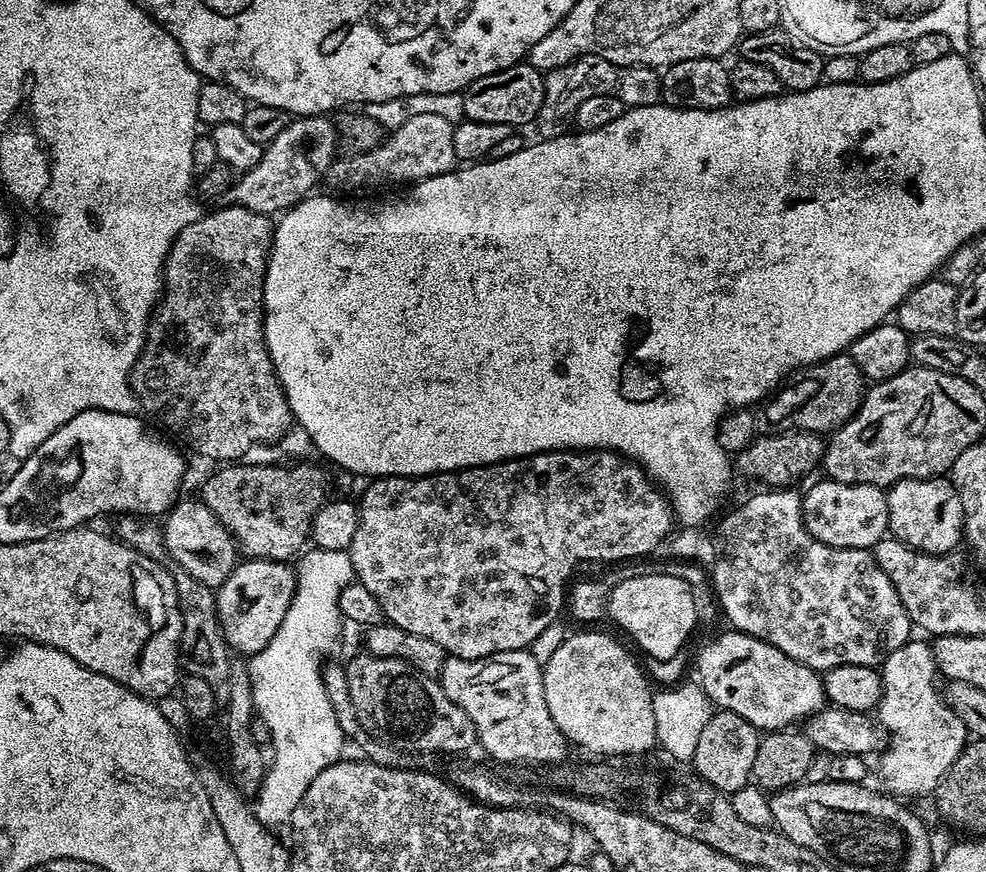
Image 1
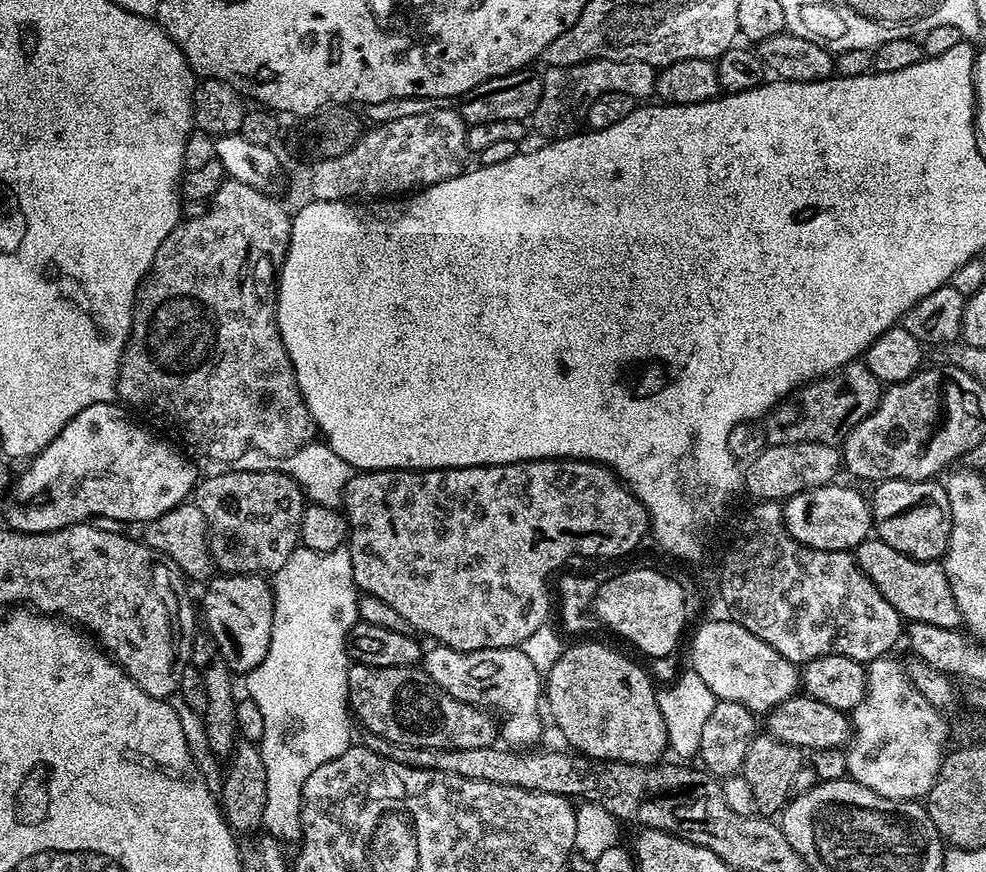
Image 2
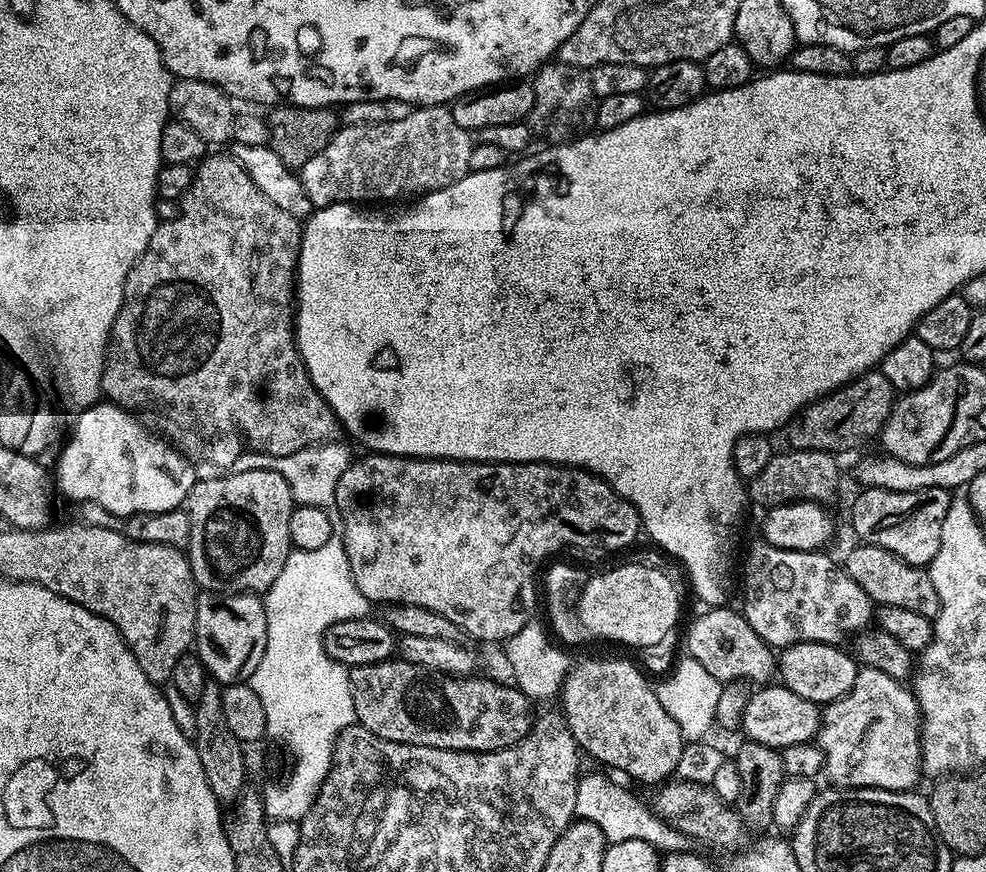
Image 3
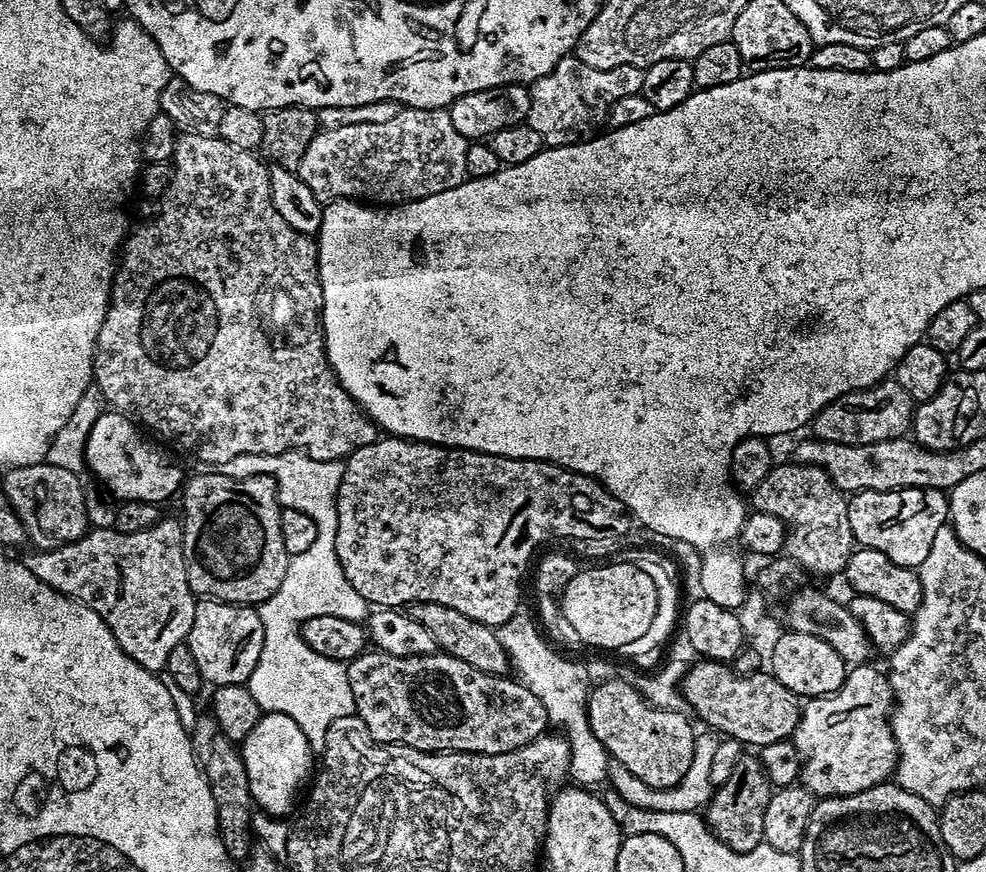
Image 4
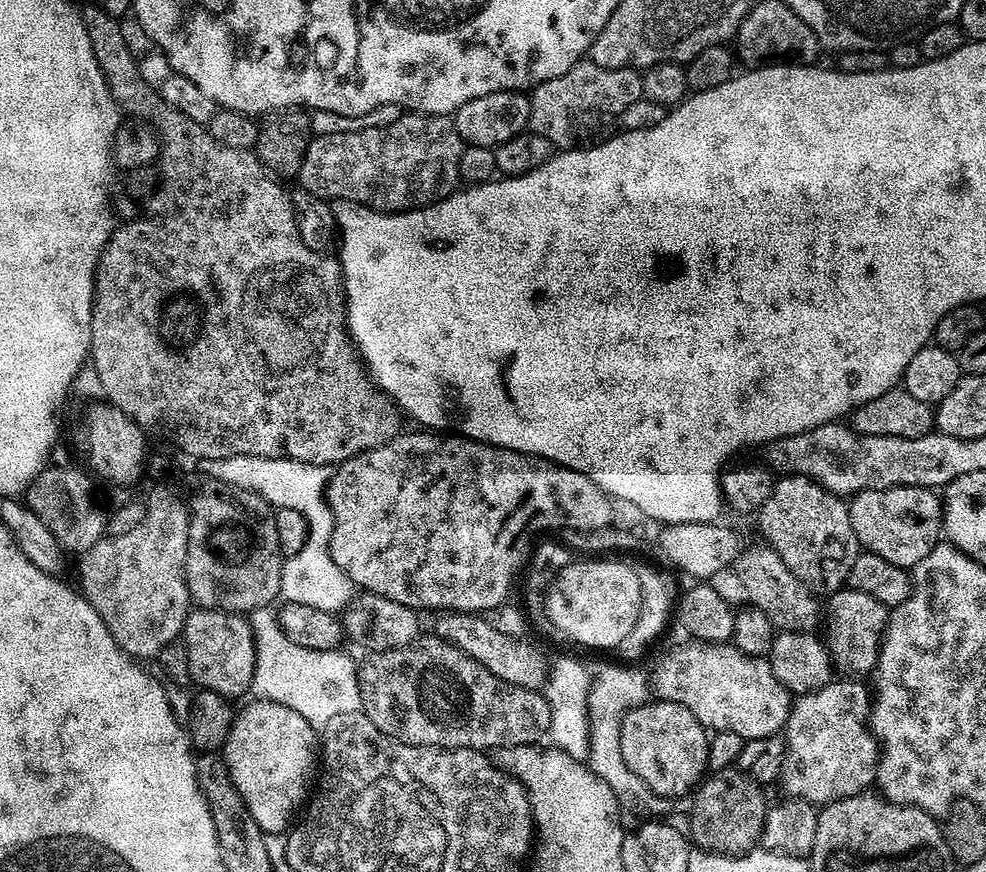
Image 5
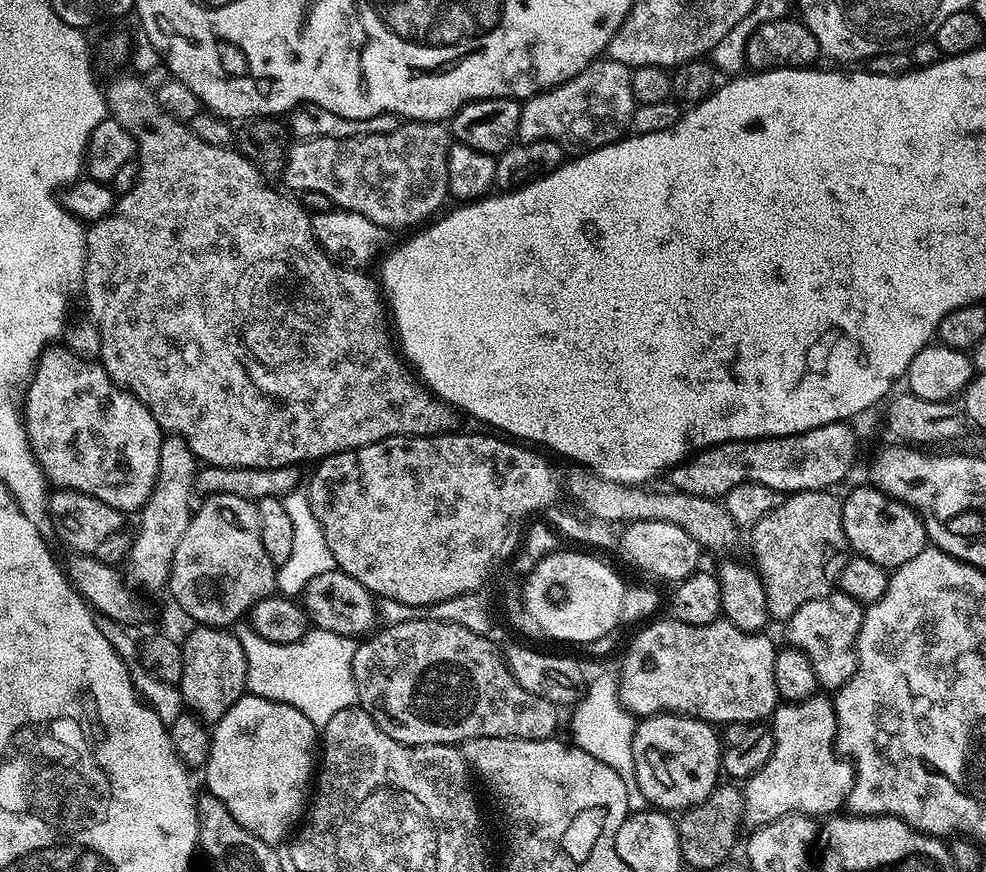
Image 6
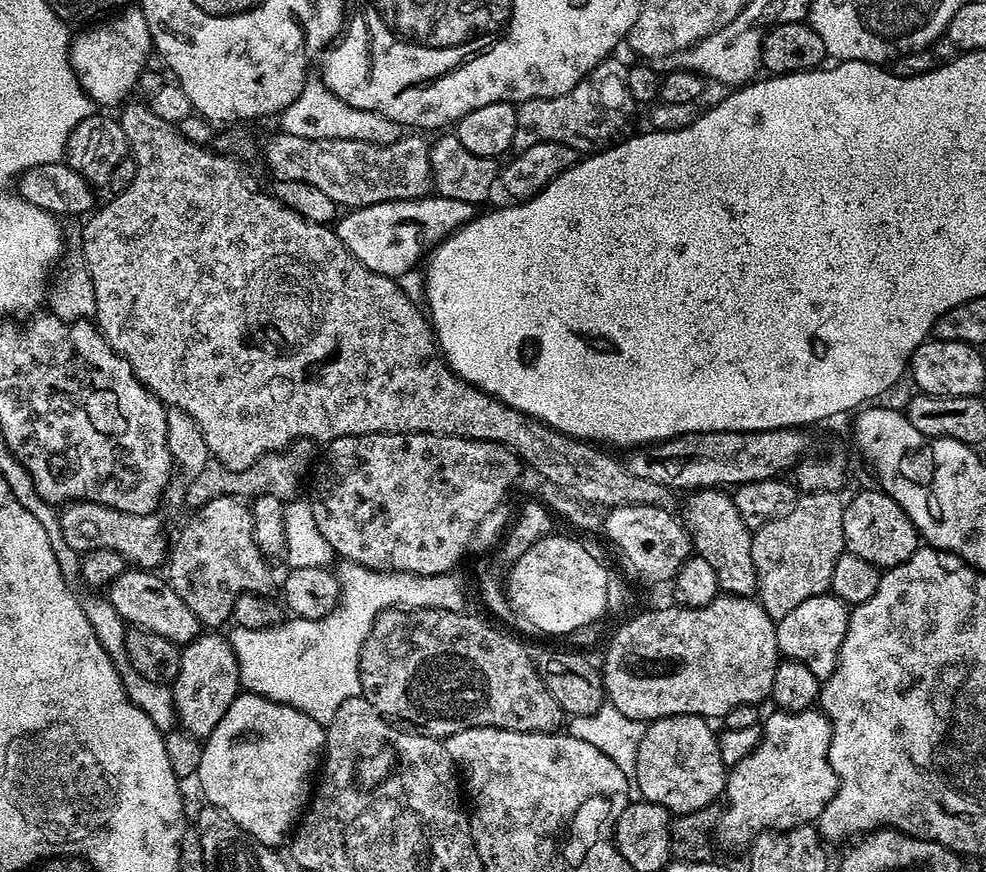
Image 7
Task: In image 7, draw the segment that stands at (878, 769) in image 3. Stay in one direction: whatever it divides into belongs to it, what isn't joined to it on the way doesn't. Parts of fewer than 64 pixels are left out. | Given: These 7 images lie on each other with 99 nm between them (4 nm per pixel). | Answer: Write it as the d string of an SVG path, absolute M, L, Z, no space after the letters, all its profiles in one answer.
M815 707L807 708L805 712L782 712L779 710L772 710L772 713L767 713L766 719L762 724L762 731L760 734L760 744L754 749L752 753L746 758L742 758L742 762L731 765L730 771L726 776L726 801L723 805L720 820L716 824L716 830L714 833L714 840L717 845L720 844L728 852L736 852L739 848L747 849L749 845L763 832L771 832L773 830L777 832L787 832L790 828L797 828L800 824L812 824L819 821L822 810L830 802L830 798L834 798L836 793L837 778L834 774L834 770L830 766L830 758L828 757L828 751L830 750L830 738L832 737L832 727L828 721L828 717L824 715L823 711L817 710Z

